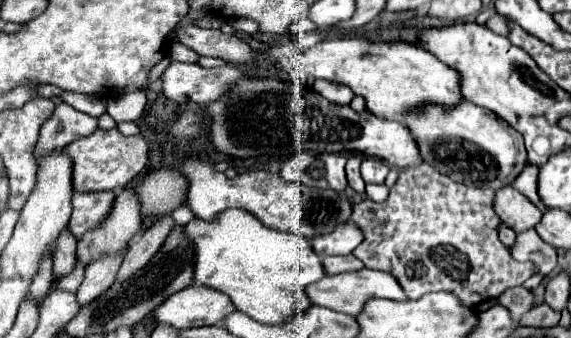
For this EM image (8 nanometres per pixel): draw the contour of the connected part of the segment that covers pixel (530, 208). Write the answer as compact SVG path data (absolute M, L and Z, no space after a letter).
M505 186L505 188L497 190L495 210L497 210L499 218L509 228L513 228L517 234L523 232L523 230L533 228L543 216L543 212L535 204L531 204L525 196L521 196L511 186Z

